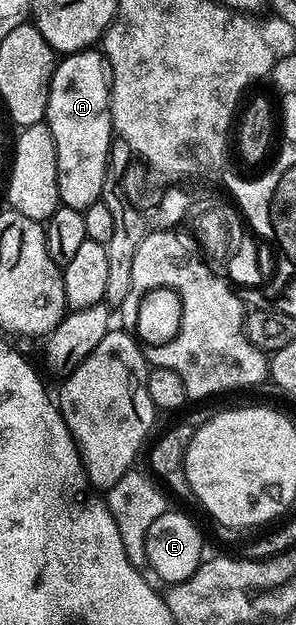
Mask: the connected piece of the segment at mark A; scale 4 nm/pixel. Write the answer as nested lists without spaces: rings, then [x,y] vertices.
[[[84,50],[64,55],[56,63],[53,82],[49,90],[49,106],[45,123],[53,134],[57,150],[57,186],[64,208],[84,209],[100,203],[107,180],[107,159],[111,156],[113,125],[111,123],[111,85],[105,57],[99,50]]]

